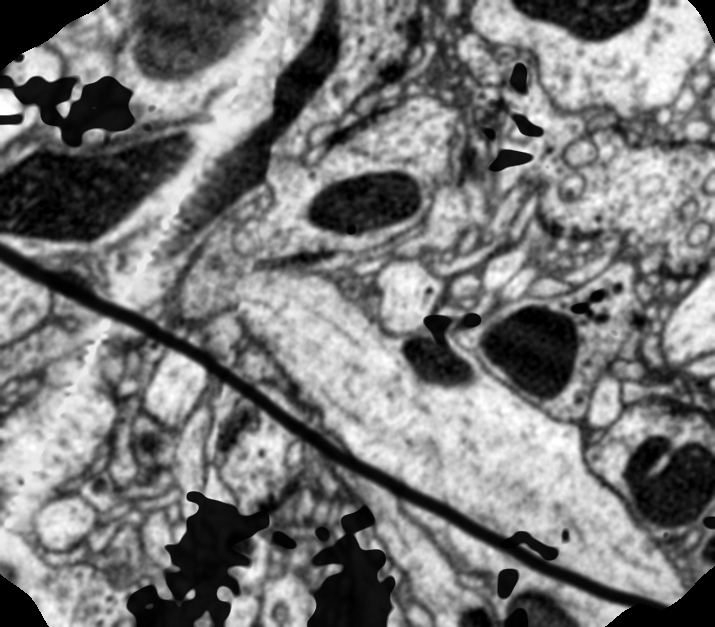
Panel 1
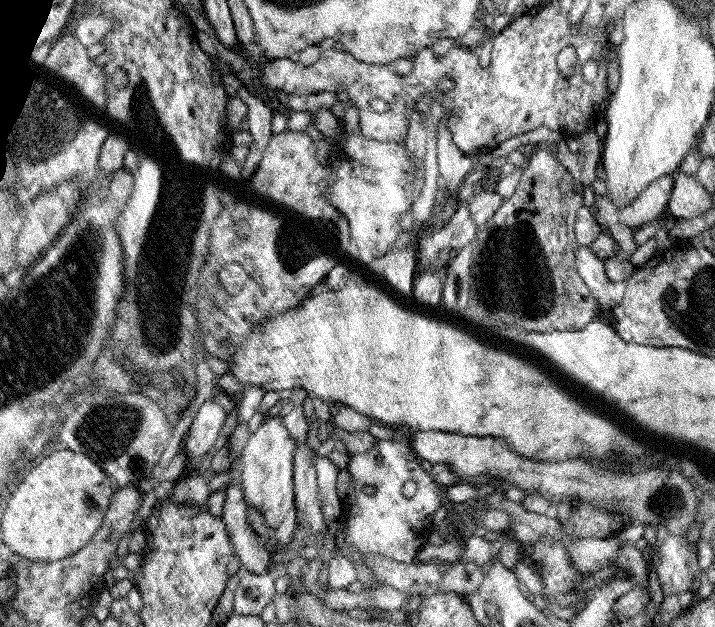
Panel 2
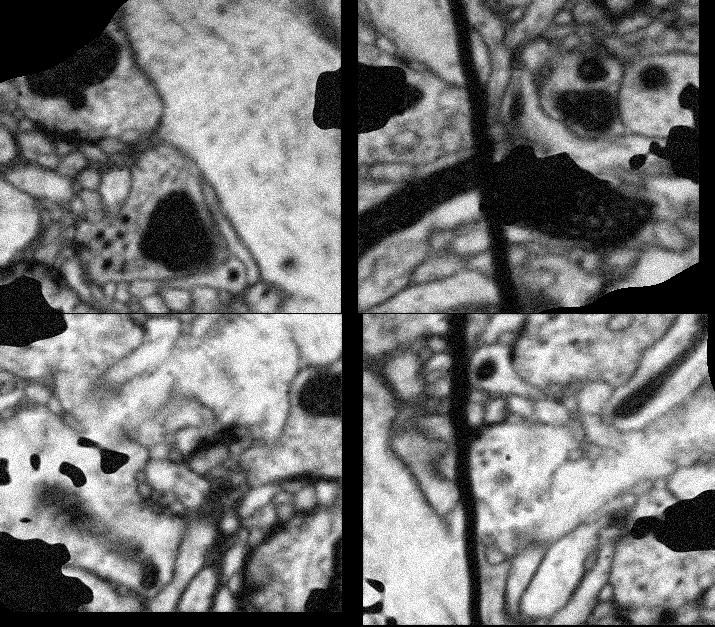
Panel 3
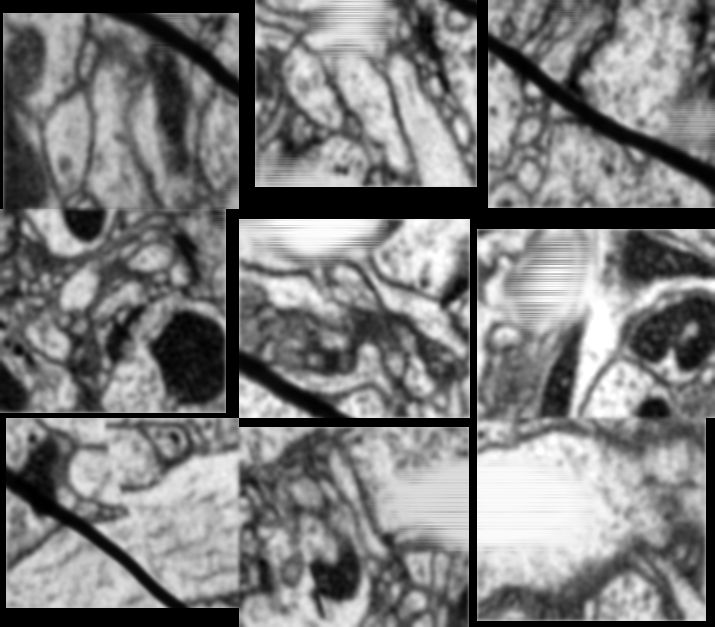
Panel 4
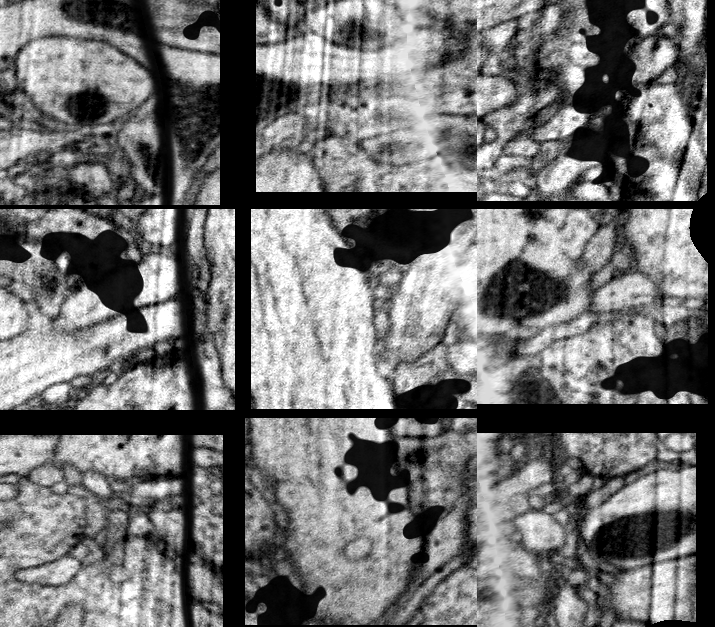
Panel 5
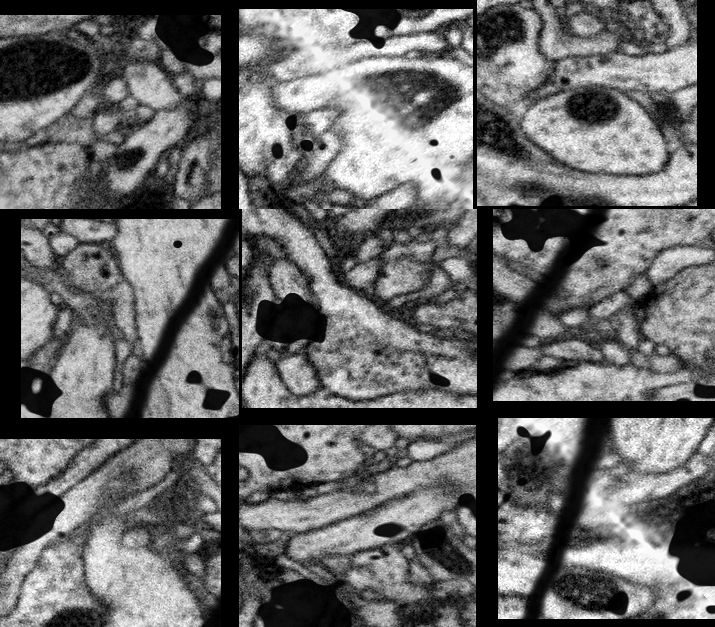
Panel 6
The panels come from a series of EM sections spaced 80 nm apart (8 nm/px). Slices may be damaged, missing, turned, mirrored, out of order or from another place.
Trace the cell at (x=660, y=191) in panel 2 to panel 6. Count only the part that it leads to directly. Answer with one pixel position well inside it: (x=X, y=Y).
(x=146, y=81)

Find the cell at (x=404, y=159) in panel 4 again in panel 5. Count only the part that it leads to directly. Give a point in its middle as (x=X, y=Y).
(x=158, y=277)

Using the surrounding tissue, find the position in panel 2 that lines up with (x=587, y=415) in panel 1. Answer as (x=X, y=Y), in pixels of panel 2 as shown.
(x=597, y=307)

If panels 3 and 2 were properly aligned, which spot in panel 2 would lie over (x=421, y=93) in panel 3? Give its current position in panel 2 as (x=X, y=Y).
(x=282, y=276)

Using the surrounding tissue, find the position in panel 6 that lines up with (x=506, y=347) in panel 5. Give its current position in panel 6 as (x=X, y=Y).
(x=439, y=45)

